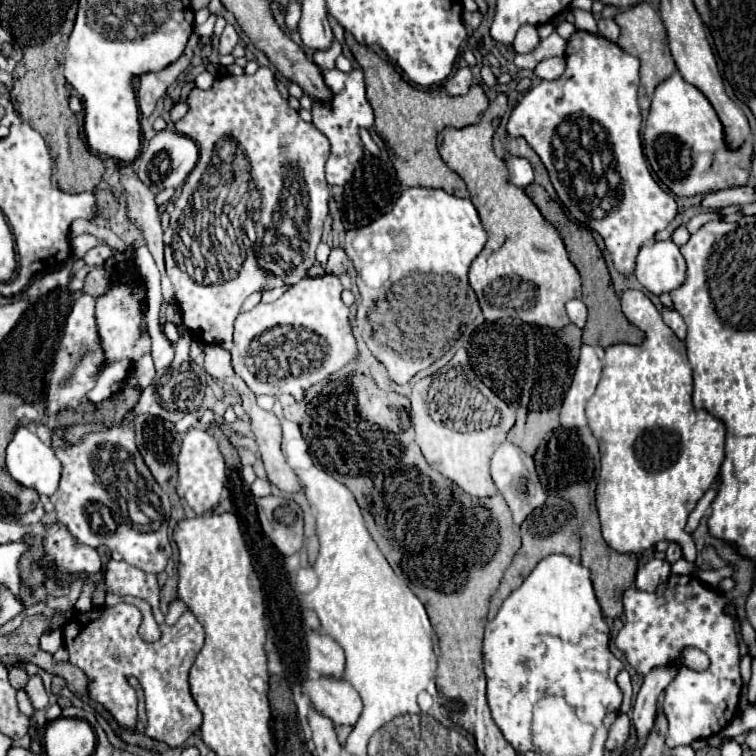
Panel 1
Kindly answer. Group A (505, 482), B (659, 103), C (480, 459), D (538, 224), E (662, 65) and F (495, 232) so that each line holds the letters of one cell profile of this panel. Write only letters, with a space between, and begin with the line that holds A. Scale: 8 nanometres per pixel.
A
B
C
D F
E

